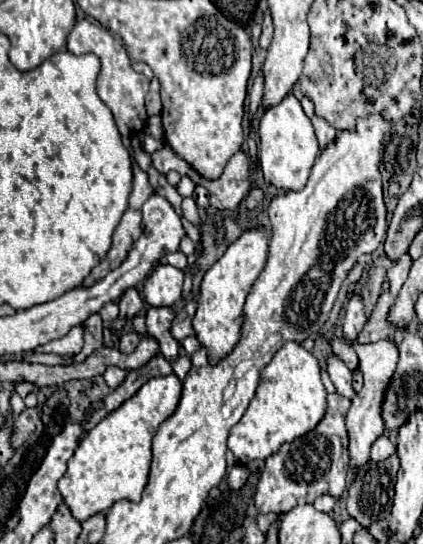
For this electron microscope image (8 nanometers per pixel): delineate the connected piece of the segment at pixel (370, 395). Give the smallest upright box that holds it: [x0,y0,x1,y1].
[347,342,397,474]

